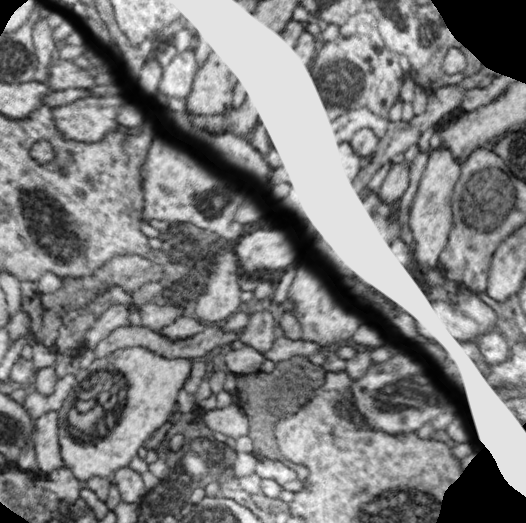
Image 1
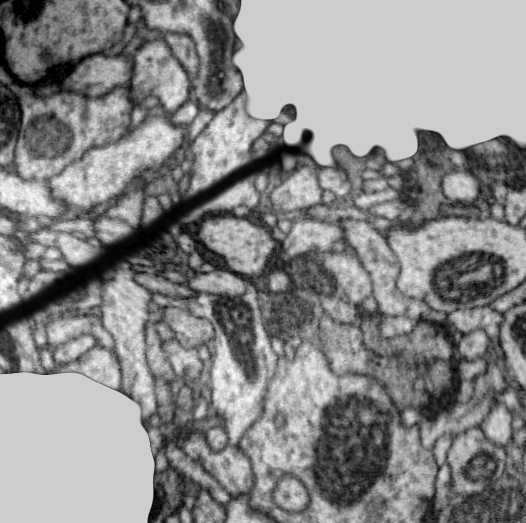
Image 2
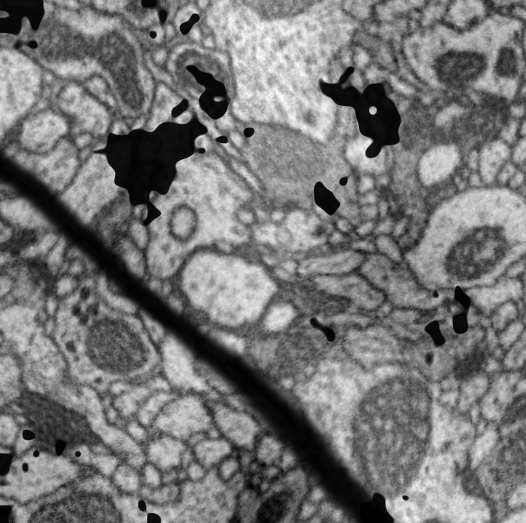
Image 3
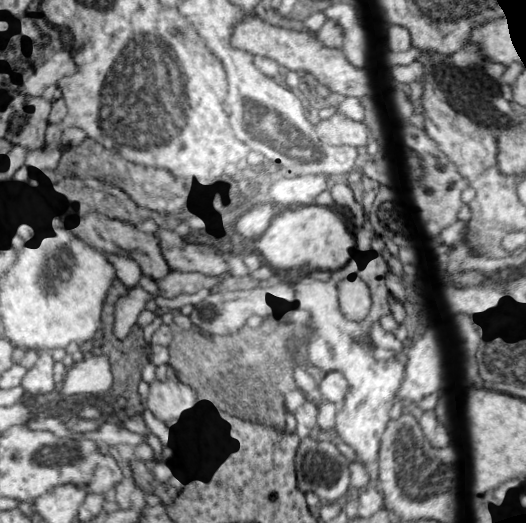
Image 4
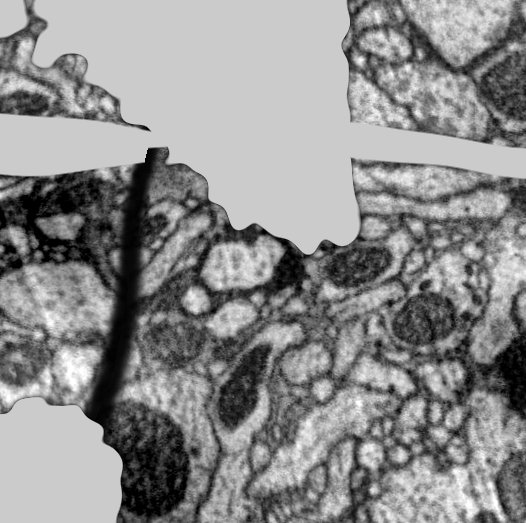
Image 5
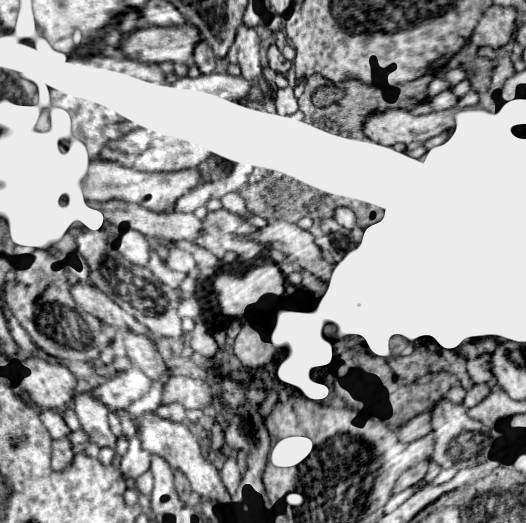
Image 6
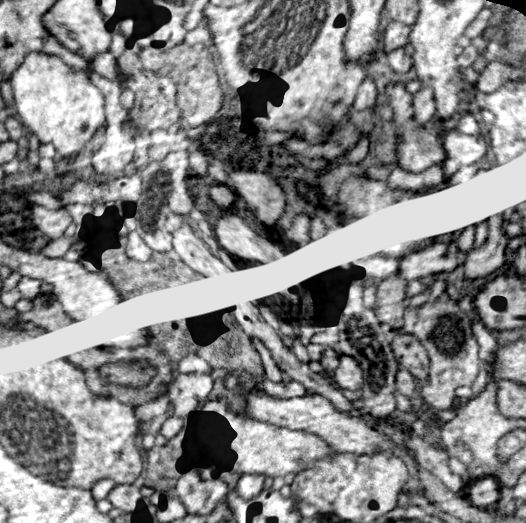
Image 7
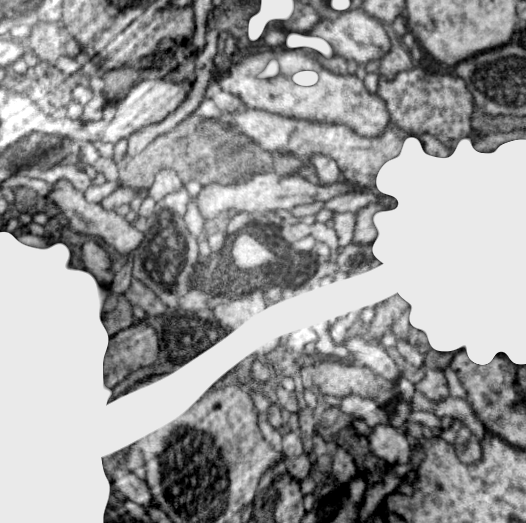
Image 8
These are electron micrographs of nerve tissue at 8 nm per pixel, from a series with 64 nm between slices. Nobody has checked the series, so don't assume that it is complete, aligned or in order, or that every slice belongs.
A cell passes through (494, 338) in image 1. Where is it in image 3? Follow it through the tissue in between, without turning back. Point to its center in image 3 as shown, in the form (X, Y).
(96, 85)

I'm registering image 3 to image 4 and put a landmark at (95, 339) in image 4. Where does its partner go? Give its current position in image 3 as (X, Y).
(437, 200)

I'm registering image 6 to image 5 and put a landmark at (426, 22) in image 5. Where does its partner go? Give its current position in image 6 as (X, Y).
(91, 13)

